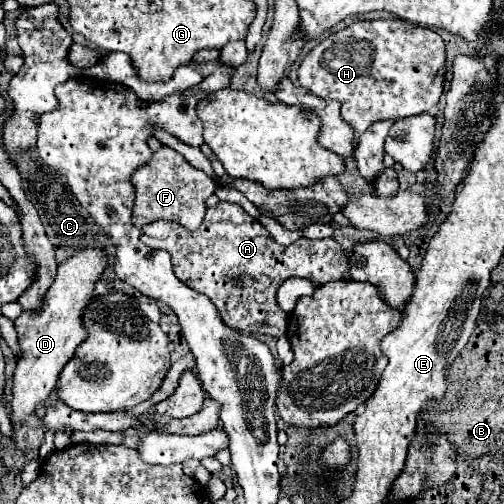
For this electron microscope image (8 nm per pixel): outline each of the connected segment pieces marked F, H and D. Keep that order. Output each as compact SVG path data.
M165 145L153 153L153 159L149 159L145 165L141 165L135 171L133 185L137 189L135 207L133 207L133 225L137 229L159 219L169 219L181 223L187 229L197 229L207 211L205 199L213 195L217 187L203 171L191 167L183 155L179 155L175 149Z
M403 19L357 21L315 45L303 57L297 75L301 87L315 93L317 97L339 99L343 103L343 119L349 121L357 135L361 135L375 121L421 115L431 111L433 105L437 105L445 81L445 43L433 29L419 27Z
M89 247L75 253L65 263L59 265L57 277L45 295L41 313L23 313L15 321L23 357L17 361L13 377L13 401L11 401L13 423L23 421L27 415L35 413L35 407L39 403L47 401L51 389L57 385L59 373L69 363L75 349L87 339L87 331L83 327L81 317L89 301L93 299L95 283L101 279L105 267L107 255L103 253L103 247Z

